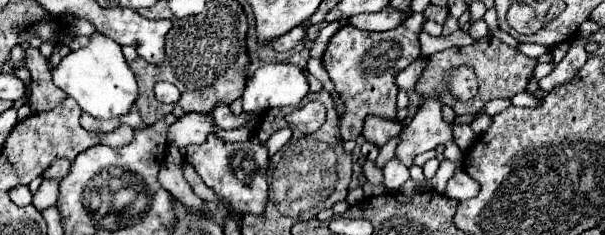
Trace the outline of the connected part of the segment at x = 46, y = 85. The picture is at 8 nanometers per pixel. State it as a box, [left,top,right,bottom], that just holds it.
[26,48,66,112]

